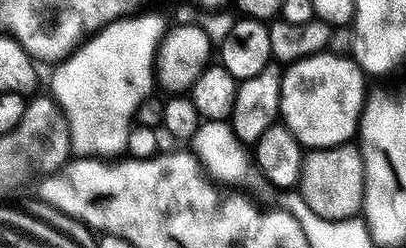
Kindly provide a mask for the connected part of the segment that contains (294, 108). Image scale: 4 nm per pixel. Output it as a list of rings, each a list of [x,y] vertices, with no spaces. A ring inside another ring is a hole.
[[[325,51],[287,66],[280,79],[279,120],[300,140],[305,150],[333,149],[336,145],[349,144],[357,136],[360,128],[360,116],[366,100],[366,74],[351,56],[339,57],[332,52]]]

